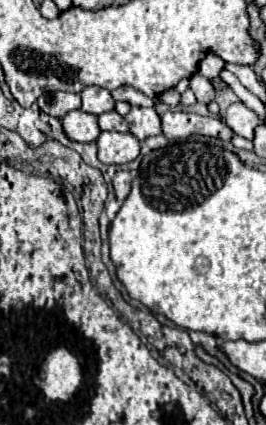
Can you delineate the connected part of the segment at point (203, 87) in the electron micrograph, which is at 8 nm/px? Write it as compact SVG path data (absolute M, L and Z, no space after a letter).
M194 74L190 78L190 88L196 94L198 102L210 102L212 100L212 84L208 82L208 78L204 78L200 74Z

